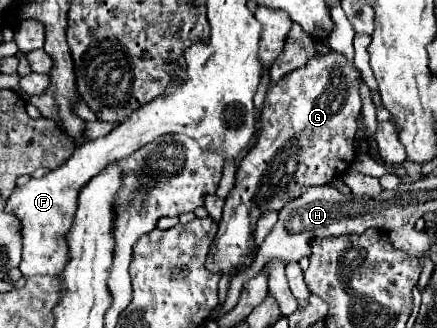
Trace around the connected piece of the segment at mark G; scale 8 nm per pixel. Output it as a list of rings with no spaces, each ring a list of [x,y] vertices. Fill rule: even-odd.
[[[339,53],[319,55],[305,67],[267,85],[257,145],[239,163],[235,189],[225,199],[223,217],[205,267],[217,273],[245,269],[255,255],[253,229],[265,211],[279,211],[307,187],[341,177],[355,159],[355,117],[361,111],[359,73]]]

